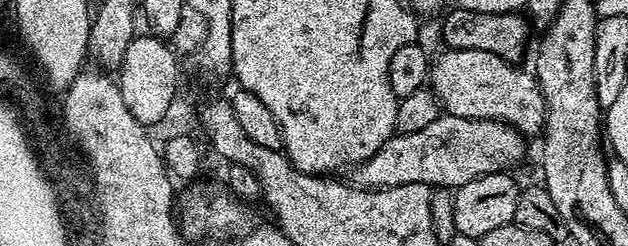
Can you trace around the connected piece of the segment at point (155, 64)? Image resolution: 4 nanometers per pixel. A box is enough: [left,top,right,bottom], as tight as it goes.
[118,36,178,127]

